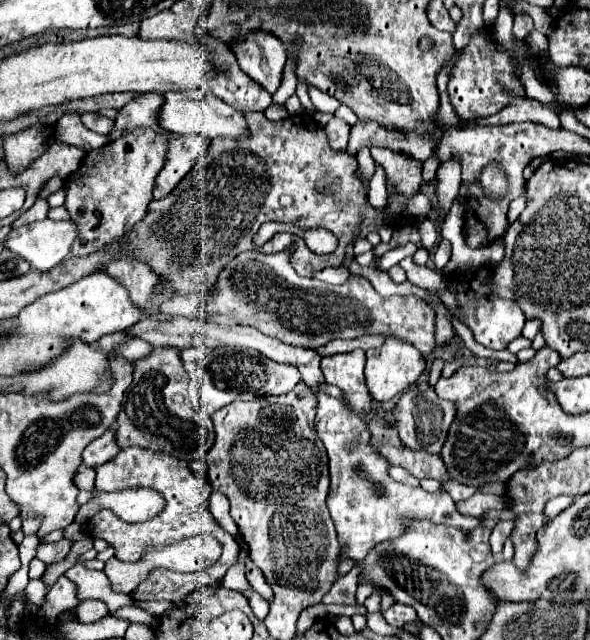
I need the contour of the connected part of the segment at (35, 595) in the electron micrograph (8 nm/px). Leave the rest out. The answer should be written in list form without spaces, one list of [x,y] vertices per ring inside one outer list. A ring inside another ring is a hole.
[[[30,579],[24,592],[30,604],[34,604],[39,608],[42,607],[45,602],[47,588],[41,579]]]

